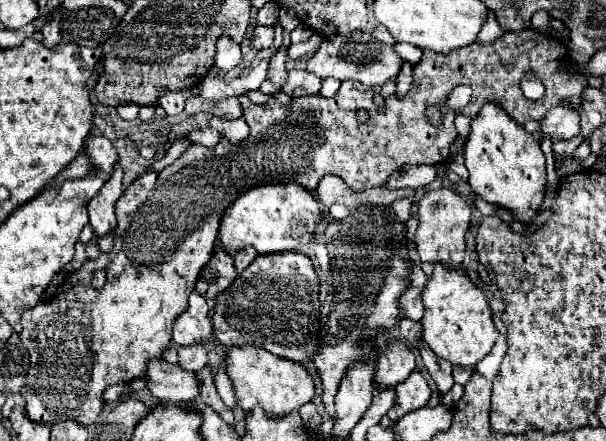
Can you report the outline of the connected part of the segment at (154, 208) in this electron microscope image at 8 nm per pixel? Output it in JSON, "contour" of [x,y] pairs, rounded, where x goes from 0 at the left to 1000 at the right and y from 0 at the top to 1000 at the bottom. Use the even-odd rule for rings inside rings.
{"contour":[[[861,68],[861,73],[835,73],[832,82],[825,82],[818,95],[812,95],[812,100],[776,100],[776,104],[766,104],[766,109],[752,109],[752,113],[746,113],[743,122],[726,122],[726,118],[710,118],[710,113],[700,113],[700,122],[696,122],[696,132],[693,132],[693,141],[683,150],[683,159],[680,159],[680,200],[677,200],[677,209],[670,213],[670,218],[644,218],[635,224],[634,238],[630,243],[620,245],[617,240],[617,231],[614,231],[614,204],[604,204],[594,186],[584,186],[584,181],[568,181],[564,186],[564,195],[561,195],[561,204],[554,209],[554,218],[548,218],[548,222],[535,222],[531,213],[512,213],[512,218],[492,218],[492,222],[485,222],[485,218],[479,218],[479,231],[475,236],[462,236],[462,231],[439,231],[436,240],[426,240],[426,236],[419,236],[416,227],[409,227],[409,218],[393,218],[393,227],[396,227],[396,240],[399,240],[399,259],[403,259],[403,268],[406,268],[406,277],[413,281],[413,308],[406,313],[406,317],[399,317],[399,322],[393,322],[393,327],[383,327],[373,308],[363,308],[363,317],[360,317],[360,327],[356,327],[356,336],[343,336],[343,331],[333,331],[333,327],[314,327],[310,331],[310,340],[287,367],[287,372],[281,372],[281,376],[274,376],[264,395],[238,395],[234,404],[228,404],[228,408],[221,408],[211,426],[208,426],[208,435],[198,444],[198,454],[191,458],[191,499],[195,499],[195,512],[191,512],[191,540],[188,540],[188,562],[182,567],[182,571],[168,571],[158,590],[142,590],[139,594],[139,603],[132,608],[132,612],[125,612],[125,617],[119,617],[109,635],[106,635],[106,644],[96,653],[96,662],[92,662],[92,671],[89,676],[83,676],[76,689],[73,689],[73,680],[66,680],[56,698],[46,698],[40,712],[36,712],[36,753],[33,753],[33,766],[36,766],[36,776],[43,776],[40,785],[46,789],[46,798],[50,798],[50,839],[46,839],[46,853],[43,853],[43,866],[40,866],[40,880],[36,880],[36,902],[40,902],[40,912],[43,912],[43,939],[46,939],[46,948],[53,948],[56,957],[73,957],[73,961],[92,961],[92,957],[106,957],[106,952],[125,952],[125,957],[132,957],[132,961],[152,961],[155,952],[158,952],[158,943],[162,943],[162,934],[168,930],[168,889],[182,875],[182,871],[195,871],[195,866],[205,866],[205,862],[215,862],[215,857],[234,857],[238,853],[238,830],[241,830],[241,821],[244,821],[244,812],[264,812],[264,803],[284,780],[284,735],[287,735],[287,721],[290,721],[290,712],[300,712],[304,703],[307,703],[307,694],[310,694],[310,667],[320,658],[320,649],[323,649],[323,635],[327,635],[327,621],[330,621],[330,612],[333,612],[333,603],[350,585],[350,571],[353,571],[353,553],[356,553],[356,540],[360,540],[360,512],[363,512],[363,499],[366,499],[366,485],[370,485],[370,476],[380,467],[380,463],[386,463],[403,435],[409,435],[413,426],[419,426],[419,422],[436,422],[436,417],[465,417],[465,413],[488,413],[488,417],[495,417],[495,422],[502,422],[502,426],[508,426],[508,431],[521,431],[521,422],[525,422],[525,413],[531,408],[531,399],[538,399],[538,395],[554,395],[554,399],[561,399],[581,431],[587,431],[587,435],[597,435],[597,431],[607,431],[607,426],[620,426],[620,422],[634,422],[637,417],[637,408],[640,408],[640,399],[647,395],[647,390],[653,390],[653,385],[663,385],[663,381],[677,381],[677,376],[686,376],[686,372],[723,372],[723,367],[736,367],[739,363],[739,354],[743,354],[743,327],[749,322],[749,313],[756,308],[756,299],[752,299],[752,290],[749,290],[749,268],[752,268],[752,259],[759,259],[759,254],[766,254],[766,259],[772,259],[776,268],[782,268],[789,254],[792,254],[792,240],[799,236],[799,231],[805,231],[805,227],[812,227],[812,231],[818,231],[818,236],[825,236],[828,245],[835,245],[835,254],[851,272],[851,277],[858,277],[858,281],[865,281],[865,277],[871,277],[871,272],[894,272],[904,254],[908,254],[908,245],[914,245],[914,240],[924,240],[927,236],[927,227],[941,227],[941,236],[944,236],[944,245],[950,245],[954,236],[957,236],[957,213],[960,213],[960,204],[964,204],[964,190],[970,190],[967,186],[967,177],[960,177],[960,172],[941,172],[941,168],[934,168],[934,145],[937,141],[937,113],[934,113],[934,104],[921,91],[921,86],[911,86],[908,77],[901,77],[901,73],[888,73],[888,68]],[[865,168],[881,168],[898,195],[901,195],[901,209],[898,209],[898,218],[891,222],[891,227],[871,227],[871,222],[865,222],[865,213],[861,213],[861,200],[858,200],[858,181],[865,177]],[[756,190],[772,190],[772,195],[779,195],[779,227],[776,227],[776,240],[769,240],[766,249],[759,249],[759,254],[749,254],[749,249],[743,249],[743,259],[733,259],[733,281],[726,286],[726,290],[716,290],[706,272],[703,272],[703,263],[700,263],[700,240],[703,236],[733,236],[733,227],[736,227],[736,218],[743,213],[743,204],[749,200],[749,195],[756,195]],[[591,245],[601,245],[601,249],[607,249],[611,254],[611,272],[604,272],[604,277],[591,277],[587,272],[587,249]],[[158,612],[172,612],[175,617],[175,644],[165,653],[165,658],[158,658],[158,653],[152,653],[152,626],[155,626],[155,617]]]}

